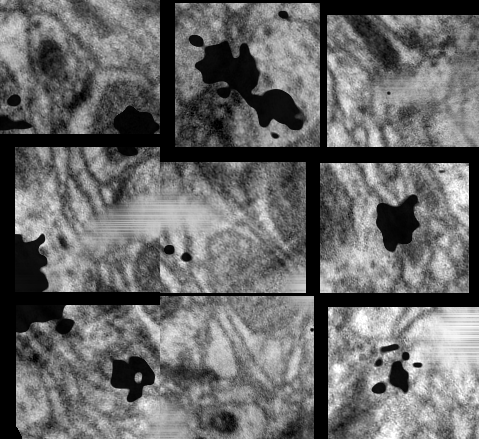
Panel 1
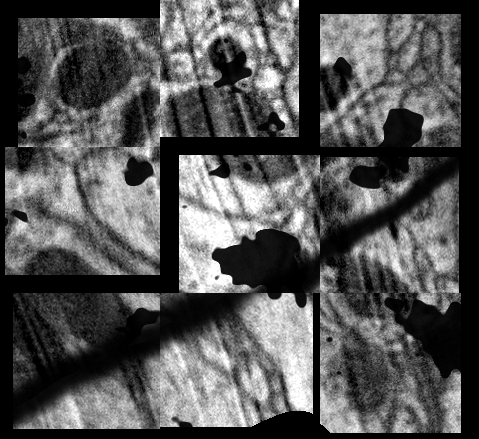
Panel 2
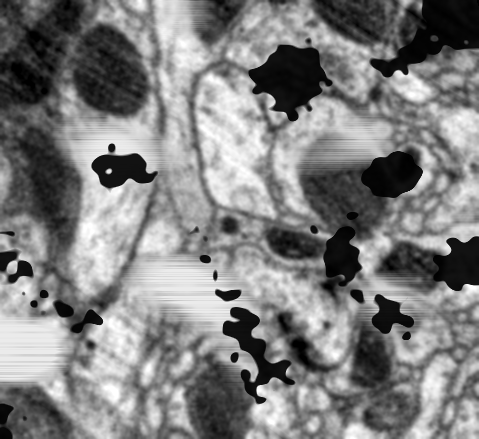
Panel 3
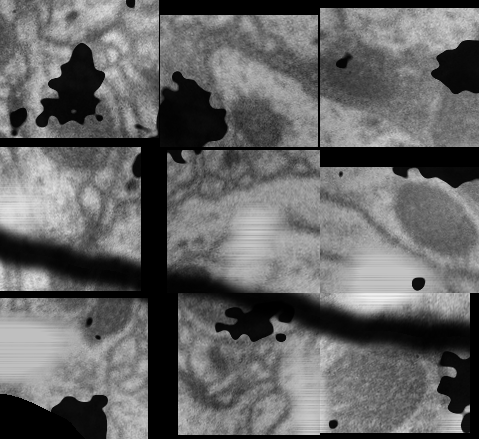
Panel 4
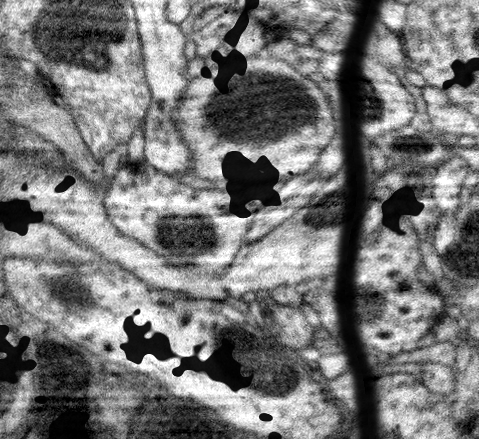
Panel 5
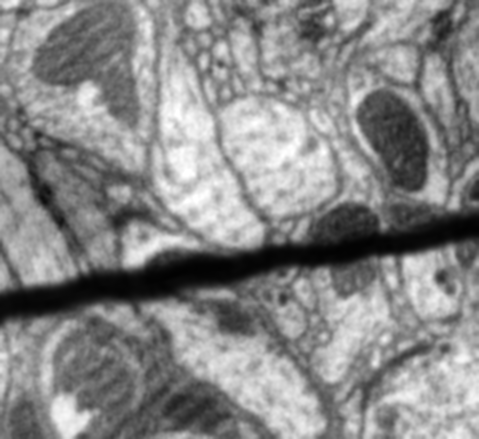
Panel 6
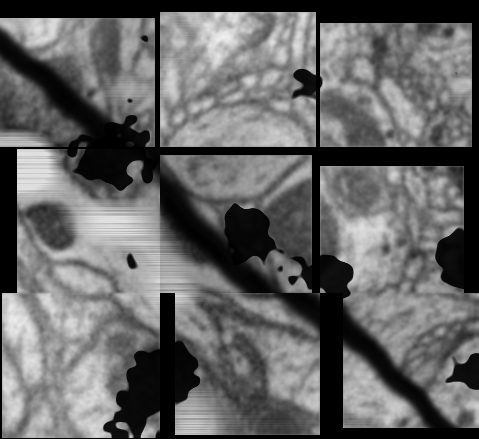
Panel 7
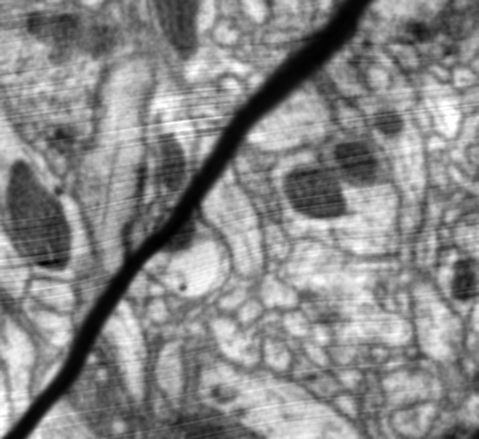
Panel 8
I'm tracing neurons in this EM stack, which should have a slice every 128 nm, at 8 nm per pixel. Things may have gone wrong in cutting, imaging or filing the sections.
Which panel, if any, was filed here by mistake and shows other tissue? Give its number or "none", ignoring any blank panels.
1

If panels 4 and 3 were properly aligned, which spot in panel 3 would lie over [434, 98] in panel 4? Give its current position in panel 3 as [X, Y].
[17, 121]

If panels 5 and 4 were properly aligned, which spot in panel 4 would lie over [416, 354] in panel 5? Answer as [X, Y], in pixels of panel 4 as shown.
[46, 56]

